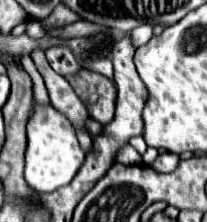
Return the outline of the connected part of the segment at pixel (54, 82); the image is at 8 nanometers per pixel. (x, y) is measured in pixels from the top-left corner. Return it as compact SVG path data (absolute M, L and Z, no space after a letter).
M38 47L34 49L32 53L32 59L40 71L40 75L44 77L44 83L46 83L46 89L50 93L50 105L60 111L66 119L70 119L70 123L76 127L76 129L82 129L86 131L86 119L90 119L88 115L88 109L86 105L78 99L78 95L74 95L74 89L72 85L68 83L66 77L58 75L56 71L52 71L52 67L48 65L46 57L44 57L44 51Z

